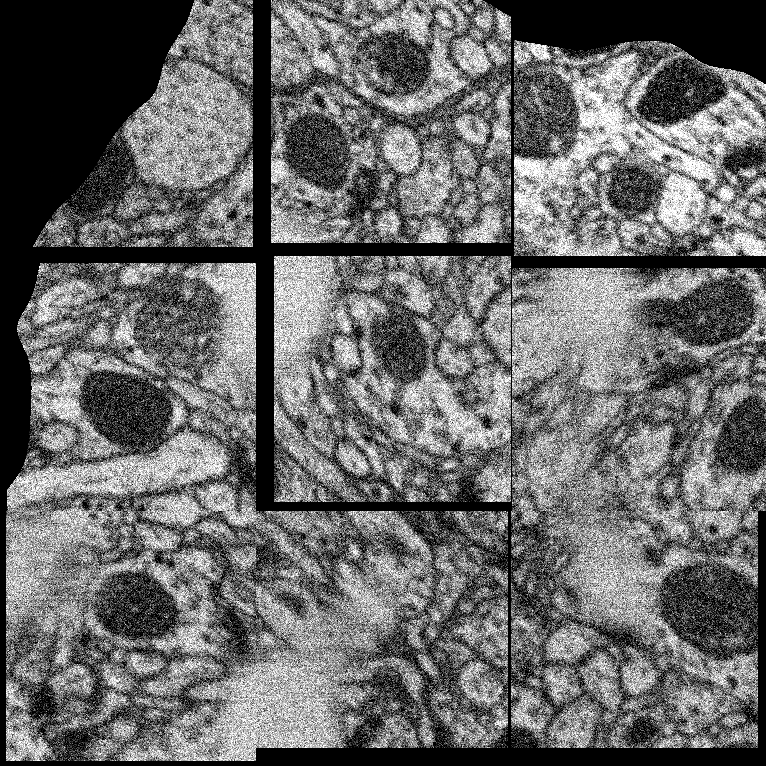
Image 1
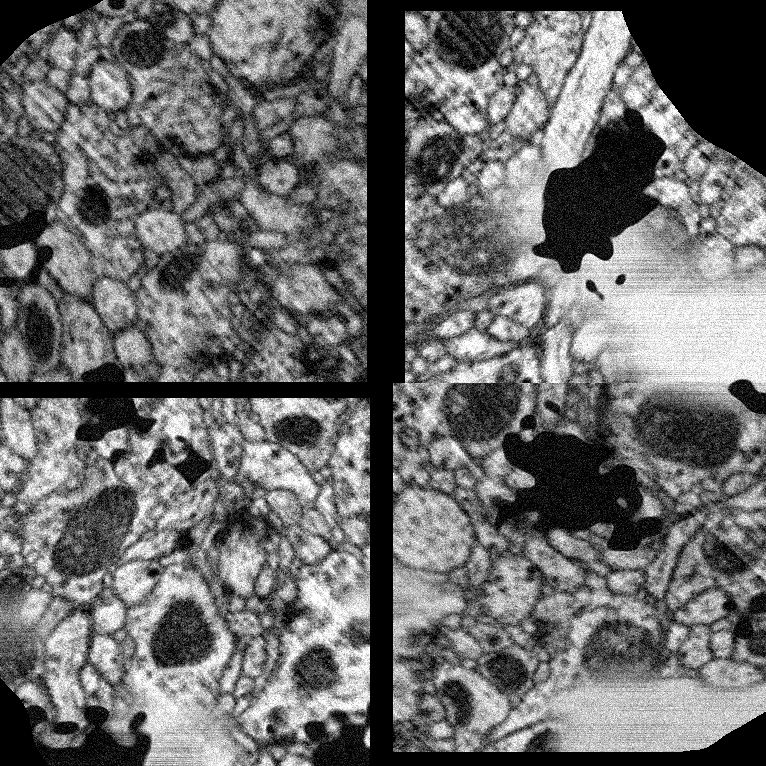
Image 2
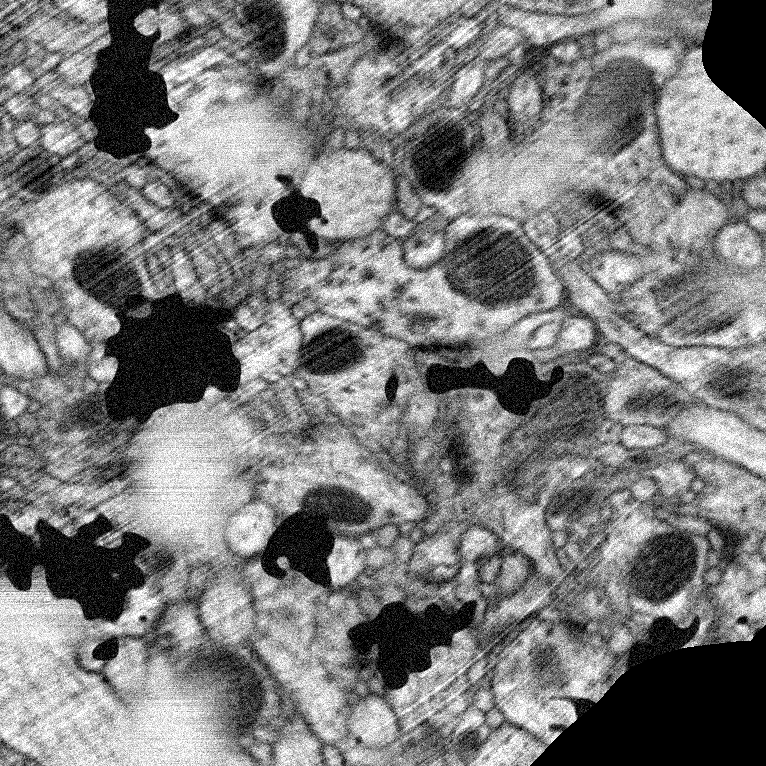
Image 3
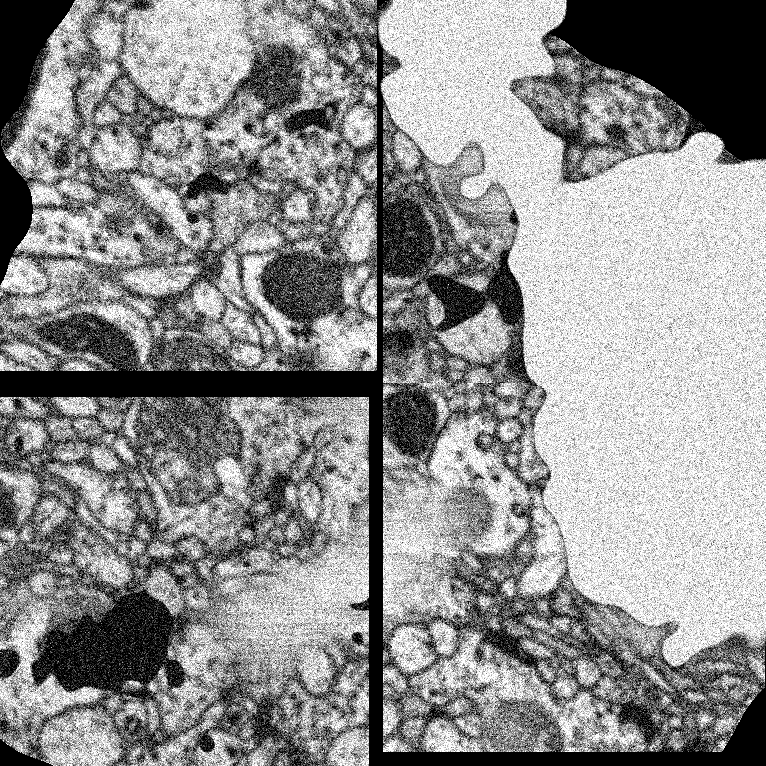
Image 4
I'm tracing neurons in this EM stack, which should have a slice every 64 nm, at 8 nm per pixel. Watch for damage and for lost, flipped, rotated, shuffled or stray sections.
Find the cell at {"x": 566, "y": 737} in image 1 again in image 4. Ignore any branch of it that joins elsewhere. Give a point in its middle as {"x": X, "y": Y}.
{"x": 358, "y": 752}

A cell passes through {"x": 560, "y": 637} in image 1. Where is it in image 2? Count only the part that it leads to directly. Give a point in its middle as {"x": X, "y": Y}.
{"x": 132, "y": 348}

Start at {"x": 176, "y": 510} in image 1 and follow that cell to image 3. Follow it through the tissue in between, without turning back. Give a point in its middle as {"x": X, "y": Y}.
{"x": 673, "y": 477}

